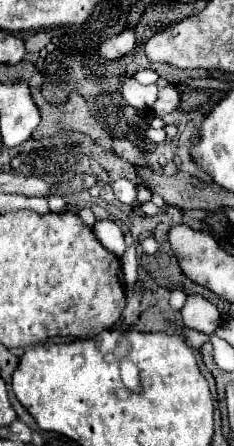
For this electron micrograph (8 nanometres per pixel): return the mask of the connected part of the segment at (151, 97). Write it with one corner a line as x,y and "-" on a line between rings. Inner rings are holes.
129,78
121,88
123,100
133,108
151,108
157,100
157,84
143,86
135,78

